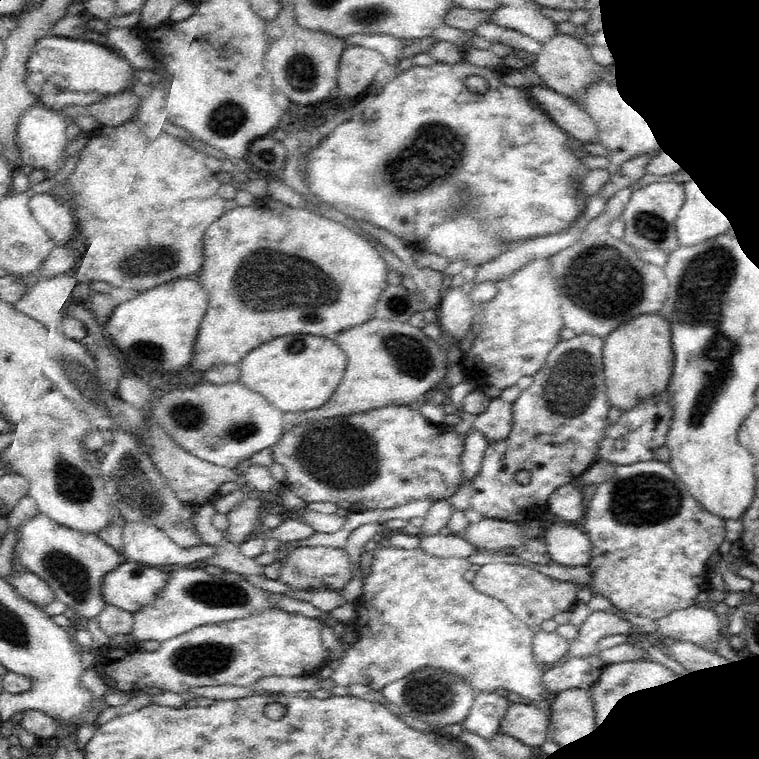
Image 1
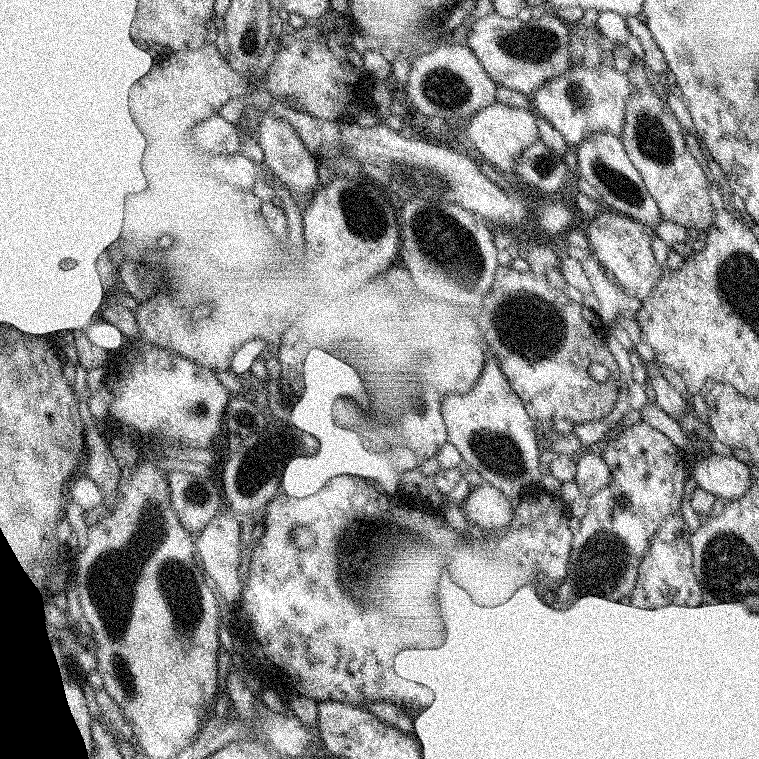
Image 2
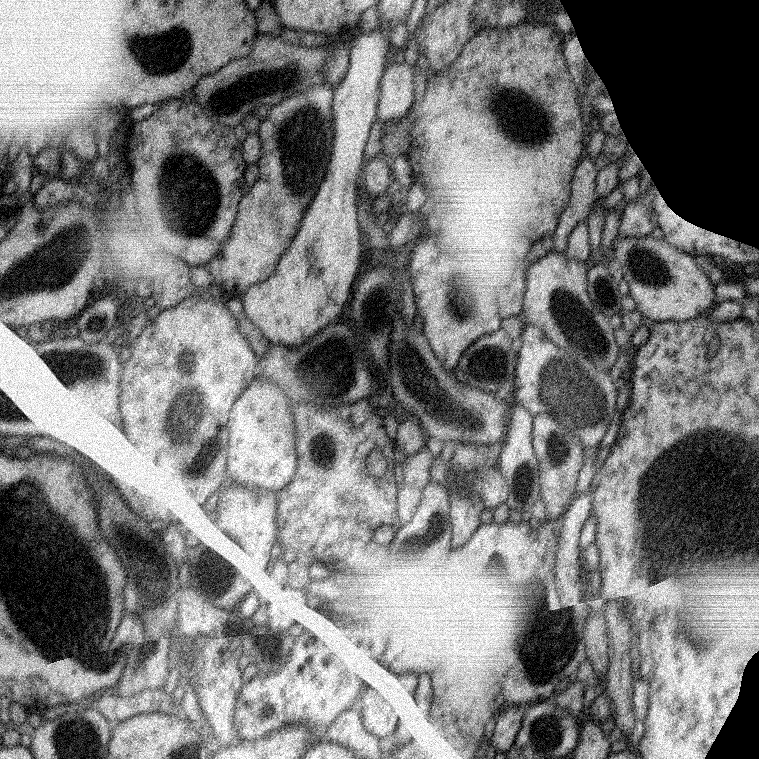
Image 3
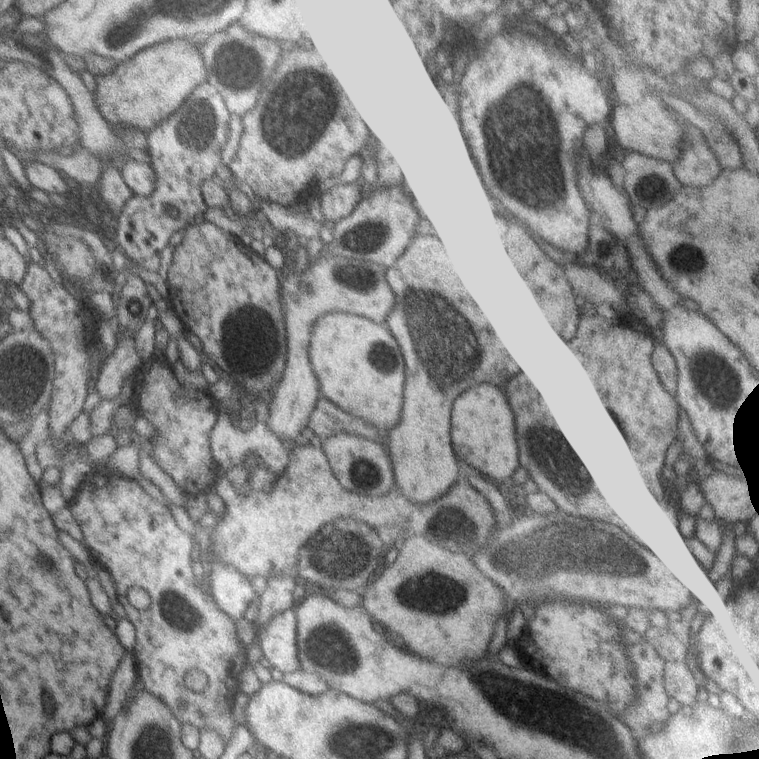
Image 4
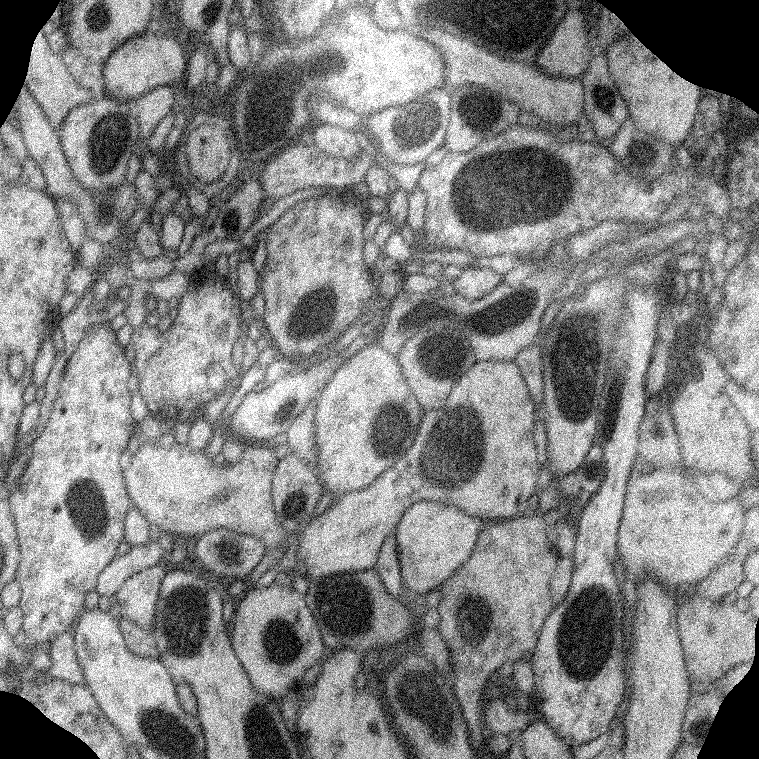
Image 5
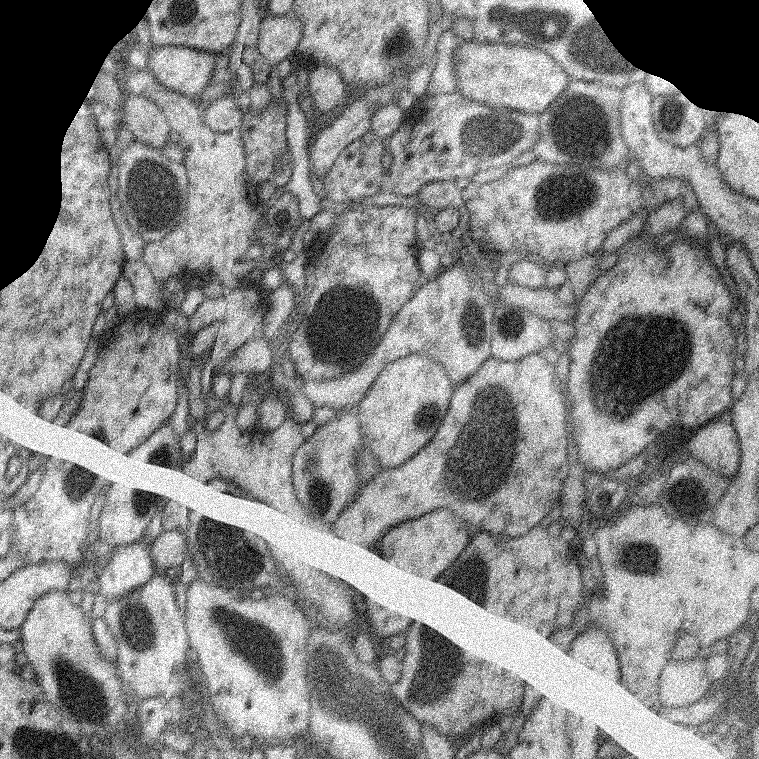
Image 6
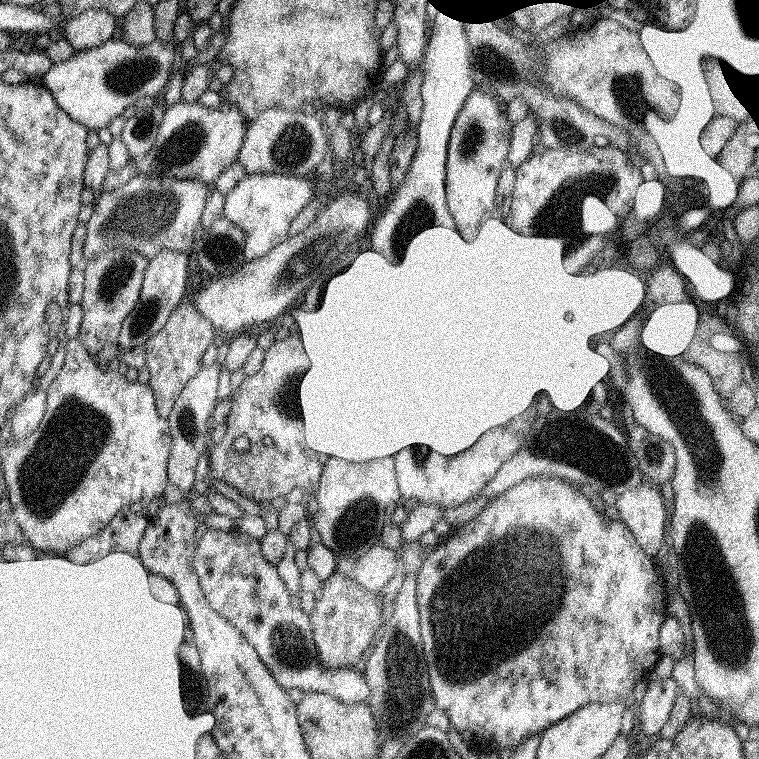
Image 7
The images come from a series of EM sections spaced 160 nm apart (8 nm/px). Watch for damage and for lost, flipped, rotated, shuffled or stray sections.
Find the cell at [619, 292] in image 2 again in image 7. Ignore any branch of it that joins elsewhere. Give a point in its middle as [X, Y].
[187, 420]

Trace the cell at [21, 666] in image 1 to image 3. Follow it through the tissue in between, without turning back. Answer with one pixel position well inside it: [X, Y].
[664, 285]

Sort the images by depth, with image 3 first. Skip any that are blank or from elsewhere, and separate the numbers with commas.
3, 7, 2, 1, 6, 4, 5

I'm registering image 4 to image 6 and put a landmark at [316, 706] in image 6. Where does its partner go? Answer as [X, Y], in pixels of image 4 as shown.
[514, 587]

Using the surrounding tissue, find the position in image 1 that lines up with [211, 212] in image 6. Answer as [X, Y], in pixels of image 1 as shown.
[443, 629]

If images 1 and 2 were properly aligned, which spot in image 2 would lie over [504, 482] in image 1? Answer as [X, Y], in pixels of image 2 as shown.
[648, 459]

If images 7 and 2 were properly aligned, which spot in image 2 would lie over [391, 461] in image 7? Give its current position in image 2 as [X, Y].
[449, 417]

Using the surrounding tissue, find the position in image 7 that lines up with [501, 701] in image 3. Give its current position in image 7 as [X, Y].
[70, 549]

